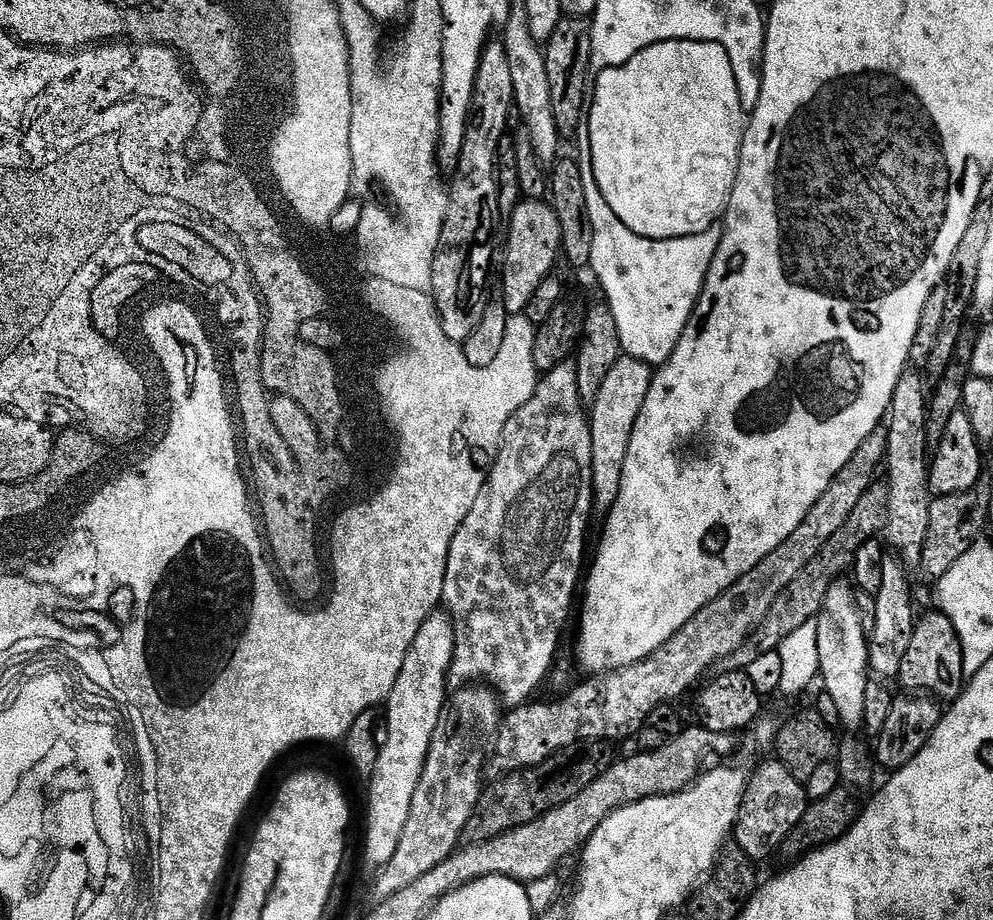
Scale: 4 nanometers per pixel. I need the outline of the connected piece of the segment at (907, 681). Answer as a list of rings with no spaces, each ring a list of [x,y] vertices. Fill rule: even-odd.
[[[931,610],[916,621],[916,629],[910,638],[910,650],[902,658],[902,670],[898,677],[903,691],[908,694],[923,694],[940,702],[951,702],[960,697],[966,687],[966,677],[962,666],[962,642],[954,622],[939,610]]]

